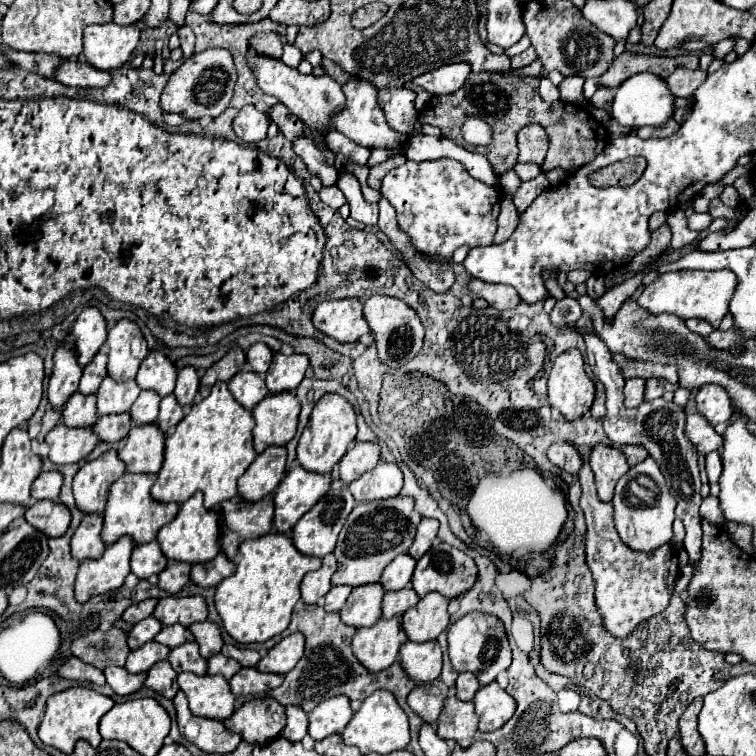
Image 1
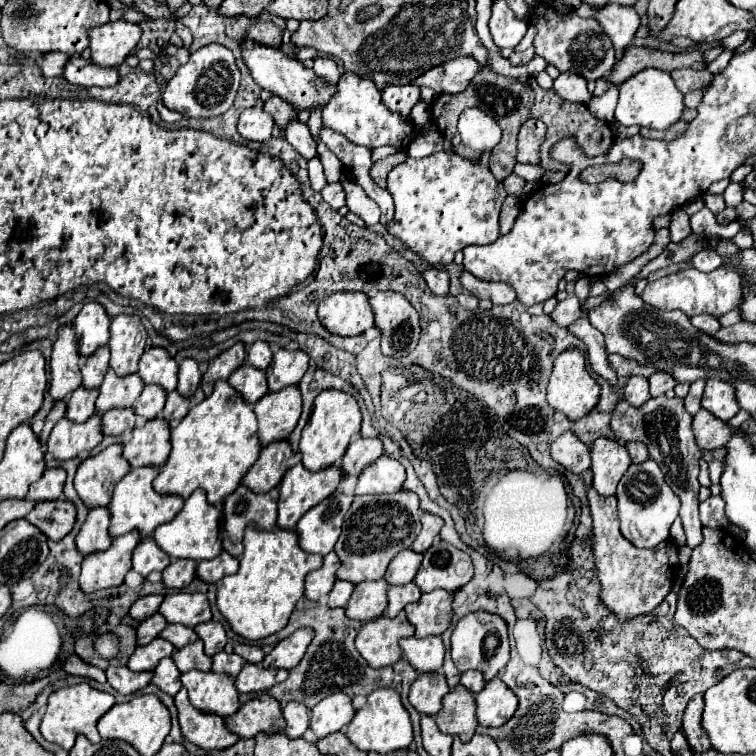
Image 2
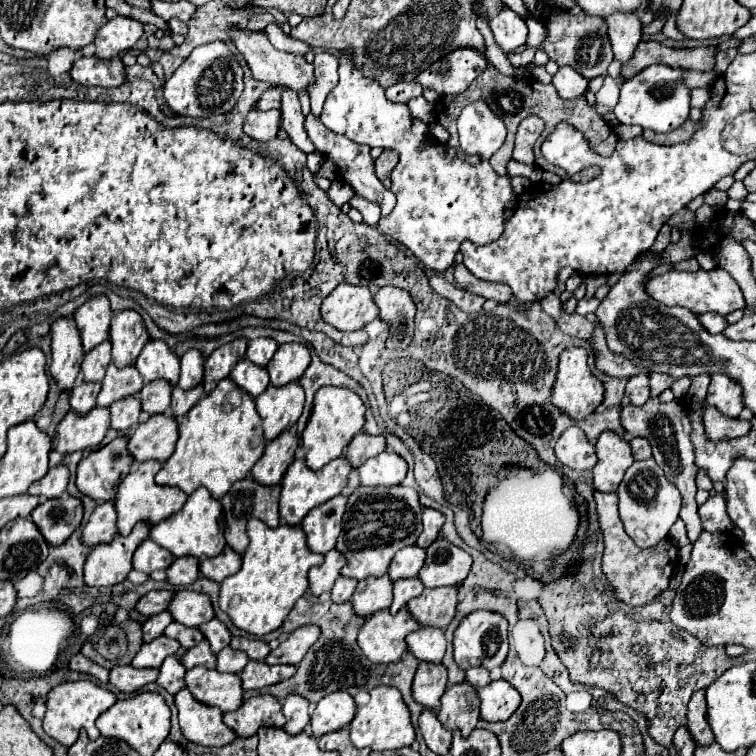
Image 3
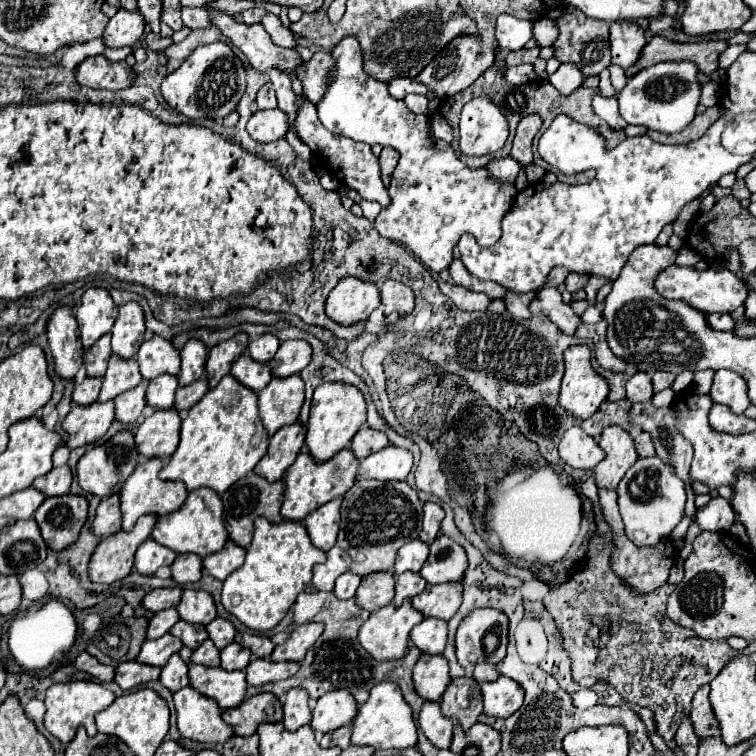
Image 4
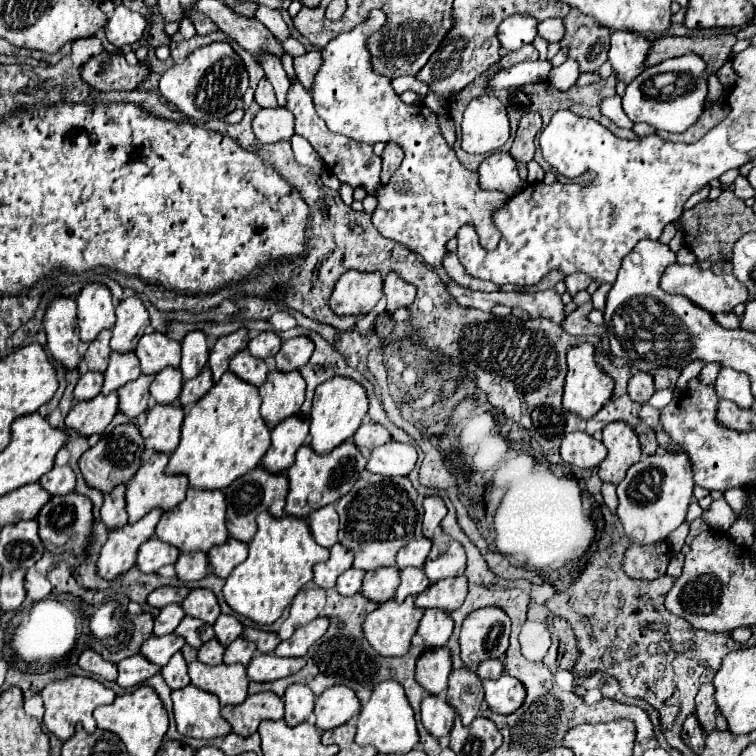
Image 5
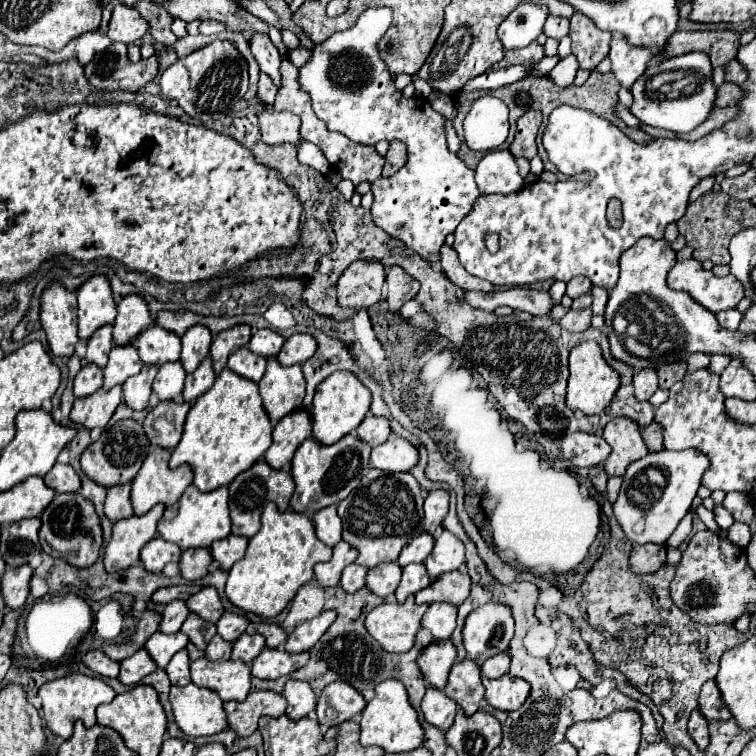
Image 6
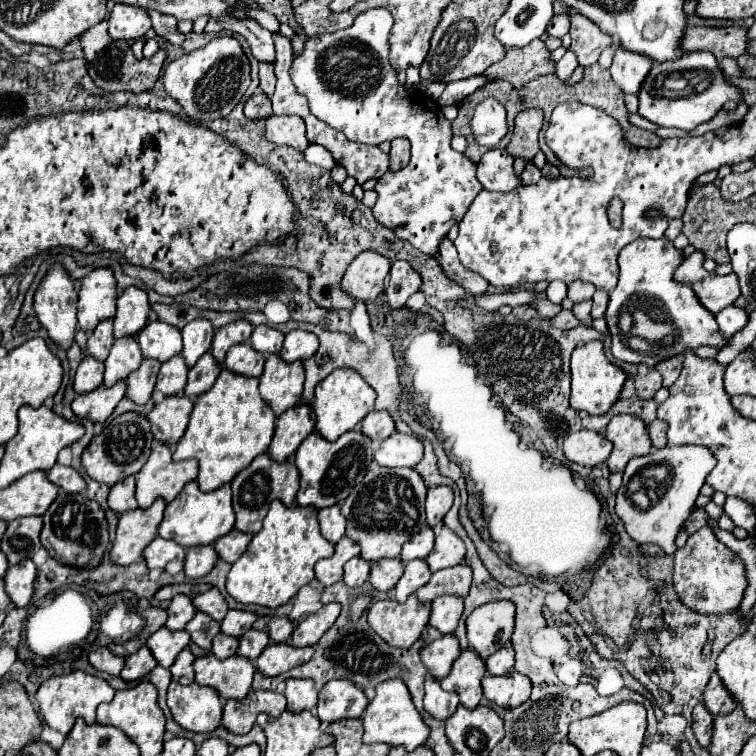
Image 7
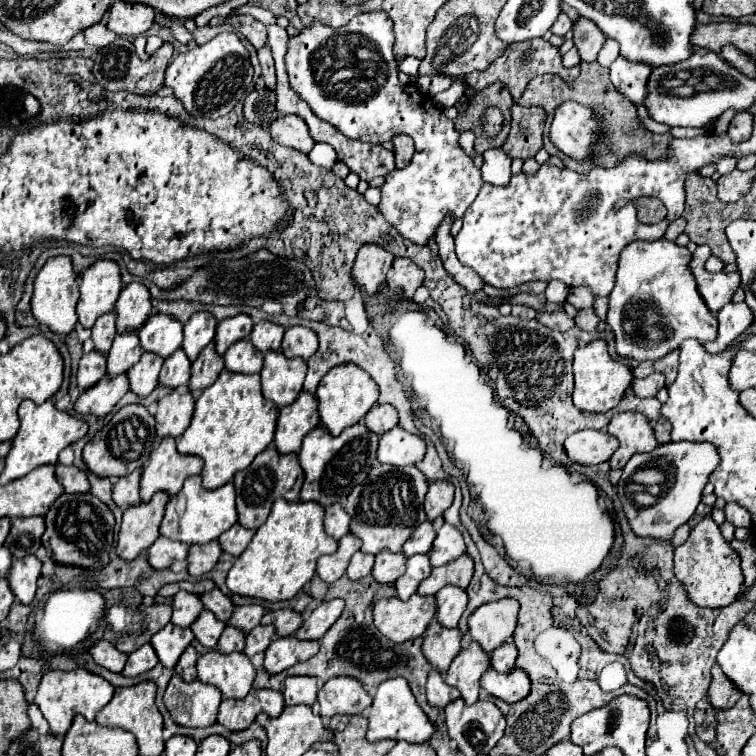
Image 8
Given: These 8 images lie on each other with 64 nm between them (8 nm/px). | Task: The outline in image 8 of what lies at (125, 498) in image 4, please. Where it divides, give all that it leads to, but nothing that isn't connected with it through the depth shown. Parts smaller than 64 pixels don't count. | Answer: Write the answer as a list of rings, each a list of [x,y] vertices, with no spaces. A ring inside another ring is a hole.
[[[164,436],[158,448],[150,454],[150,464],[142,472],[140,496],[148,502],[154,492],[162,490],[168,494],[178,494],[188,476],[200,474],[204,460],[194,454],[180,454],[176,450],[176,438]]]

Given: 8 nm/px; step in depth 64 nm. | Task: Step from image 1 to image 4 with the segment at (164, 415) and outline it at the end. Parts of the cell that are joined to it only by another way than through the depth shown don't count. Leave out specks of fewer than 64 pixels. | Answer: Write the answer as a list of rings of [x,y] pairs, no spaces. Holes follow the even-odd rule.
[[[206,376],[198,378],[196,382],[192,382],[192,384],[188,384],[188,386],[180,386],[180,388],[176,390],[174,408],[176,408],[178,412],[186,412],[186,410],[190,410],[206,392],[208,392],[208,378],[206,378]]]

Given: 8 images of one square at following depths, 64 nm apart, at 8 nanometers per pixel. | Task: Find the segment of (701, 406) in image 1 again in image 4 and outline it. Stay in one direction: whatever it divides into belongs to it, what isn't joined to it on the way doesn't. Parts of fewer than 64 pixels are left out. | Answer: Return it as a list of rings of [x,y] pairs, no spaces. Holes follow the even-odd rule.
[[[718,370],[714,374],[714,384],[710,388],[710,396],[714,402],[726,404],[736,414],[744,414],[744,410],[750,406],[748,400],[748,386],[742,380],[740,374],[732,370]]]

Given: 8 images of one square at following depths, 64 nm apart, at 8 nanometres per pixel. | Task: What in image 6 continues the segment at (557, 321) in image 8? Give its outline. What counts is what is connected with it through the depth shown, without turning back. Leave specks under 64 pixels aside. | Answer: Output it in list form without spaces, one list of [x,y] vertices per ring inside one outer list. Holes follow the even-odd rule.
[[[568,310],[562,320],[560,320],[560,326],[568,332],[576,332],[576,330],[586,330],[590,326],[590,318],[592,318],[592,310],[584,310],[584,312],[574,312],[574,310]]]

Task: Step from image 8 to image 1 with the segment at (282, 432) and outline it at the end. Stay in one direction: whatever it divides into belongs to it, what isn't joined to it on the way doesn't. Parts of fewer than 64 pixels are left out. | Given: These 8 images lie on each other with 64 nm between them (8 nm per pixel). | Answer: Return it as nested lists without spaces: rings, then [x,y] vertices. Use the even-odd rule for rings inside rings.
[[[268,446],[238,480],[238,494],[246,500],[260,500],[272,494],[286,474],[286,448]]]

